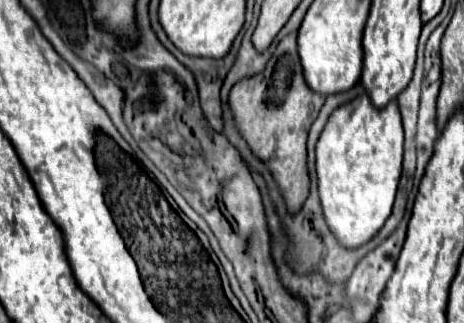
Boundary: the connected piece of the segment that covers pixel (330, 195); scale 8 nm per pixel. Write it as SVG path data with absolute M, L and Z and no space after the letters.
M362 93L328 117L316 145L316 173L326 223L342 245L364 245L388 219L402 171L402 145L398 101L392 101L388 109L374 109L368 93Z

